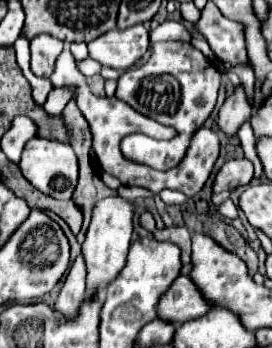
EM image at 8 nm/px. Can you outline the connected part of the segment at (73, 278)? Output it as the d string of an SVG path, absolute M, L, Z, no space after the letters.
M79 254L57 294L57 302L55 302L55 310L63 312L65 316L73 316L79 308L79 304L83 302L85 296L85 276L87 276L87 268L85 268L85 258L83 254Z

